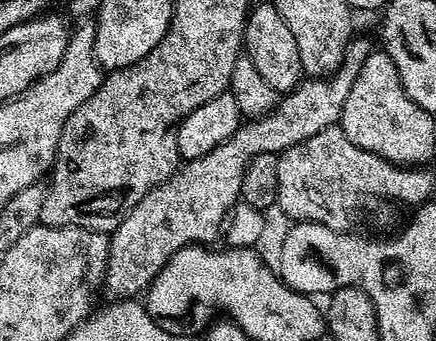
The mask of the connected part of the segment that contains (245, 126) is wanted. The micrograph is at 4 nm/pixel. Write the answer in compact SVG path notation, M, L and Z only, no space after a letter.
M351 40L342 66L329 79L303 80L279 100L267 117L239 124L229 141L208 151L208 155L179 164L170 178L148 191L144 199L132 207L120 227L109 234L104 289L111 293L111 298L134 299L145 294L154 277L166 266L168 259L176 255L176 251L195 243L217 242L214 240L223 232L228 214L239 204L244 167L248 167L253 157L261 153L280 155L288 147L312 139L316 131L324 131L341 122L348 91L352 91L352 83L356 75L360 75L364 59L368 59L372 52L372 45L358 40Z

